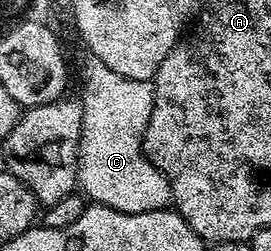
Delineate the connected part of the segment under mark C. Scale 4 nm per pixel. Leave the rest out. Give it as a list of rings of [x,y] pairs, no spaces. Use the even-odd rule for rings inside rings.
[[[86,56],[82,62],[82,95],[80,95],[82,104],[82,139],[78,145],[78,186],[81,193],[85,195],[91,203],[108,208],[116,208],[125,214],[135,214],[136,212],[152,212],[153,210],[165,210],[171,205],[170,182],[162,175],[162,172],[146,159],[145,152],[142,151],[142,137],[148,128],[148,120],[152,116],[154,107],[154,83],[153,81],[145,82],[144,80],[132,80],[124,76],[121,69],[104,64],[104,60],[93,56]]]

